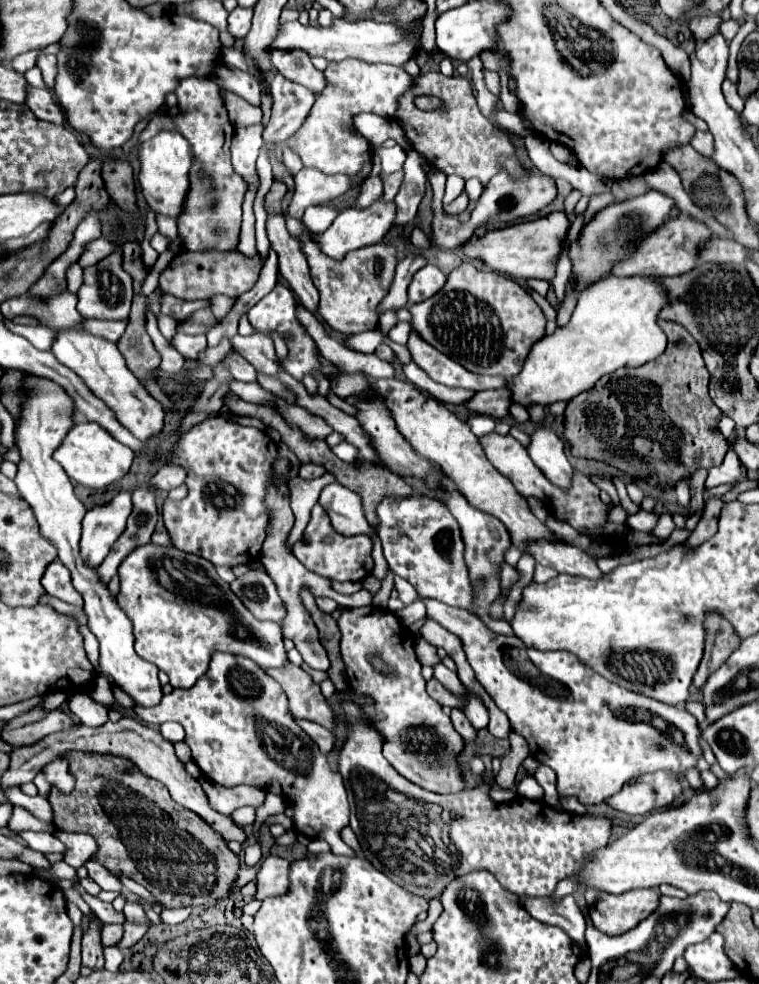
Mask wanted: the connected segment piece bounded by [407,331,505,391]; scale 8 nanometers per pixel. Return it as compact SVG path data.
M411 331L409 343L407 343L413 361L437 383L447 387L463 387L471 391L483 391L483 389L499 389L505 387L503 377L479 377L477 373L471 373L463 369L457 361L449 359L447 355L435 351L435 347L427 345L415 331Z

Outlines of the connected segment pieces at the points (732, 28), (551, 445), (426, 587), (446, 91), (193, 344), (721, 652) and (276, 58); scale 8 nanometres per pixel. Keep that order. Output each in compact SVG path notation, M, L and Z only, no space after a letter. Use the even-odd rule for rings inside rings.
M729 19L729 21L723 21L723 25L721 25L721 35L725 37L725 41L731 41L731 39L735 37L735 33L739 31L739 27L741 27L739 19Z
M539 427L531 435L531 443L527 447L531 461L545 473L545 477L559 485L559 489L569 489L571 487L571 477L573 477L573 467L565 455L565 445L563 441L545 427Z
M419 493L411 497L387 495L385 501L377 505L377 517L377 535L393 573L407 579L419 597L435 597L451 607L471 609L471 585L463 561L461 529L443 501L419 497Z
M429 71L417 77L417 83L399 99L399 109L395 113L397 123L403 127L413 149L421 151L427 163L445 175L461 175L463 179L479 177L485 185L495 173L499 159L509 169L511 175L519 177L521 163L515 157L515 149L505 131L493 125L477 109L473 87L465 77L445 77L439 71ZM433 95L443 103L443 111L421 111L415 107L415 97Z
M175 333L173 339L169 341L169 345L175 351L179 351L187 361L199 363L199 355L207 349L207 339L205 339L205 335L183 335L183 333Z
M719 613L707 615L707 637L705 637L705 653L703 661L699 663L699 669L693 677L693 687L701 689L707 681L707 677L733 653L733 649L741 643L735 629L731 629L731 623L725 617L719 617Z
M273 49L271 63L283 77L311 89L313 93L321 93L327 87L325 73L319 71L317 67L313 67L309 55L299 49L293 49L293 51Z

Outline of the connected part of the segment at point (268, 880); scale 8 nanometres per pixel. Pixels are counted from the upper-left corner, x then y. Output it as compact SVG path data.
M269 855L257 875L257 899L269 895L281 895L289 889L289 861L277 855Z

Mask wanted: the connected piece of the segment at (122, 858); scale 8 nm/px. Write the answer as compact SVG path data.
M63 753L63 759L69 761L77 785L71 795L61 795L57 789L51 789L49 803L55 811L55 825L61 831L87 833L95 837L97 853L93 859L97 863L107 867L115 877L125 875L141 883L159 903L171 909L185 905L203 905L225 895L229 883L237 879L239 857L199 815L183 809L181 805L175 805L161 781L143 775L133 761L117 755Z

